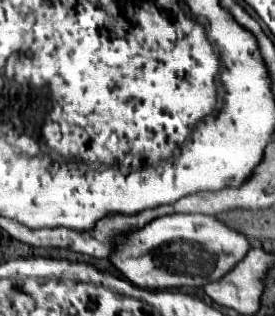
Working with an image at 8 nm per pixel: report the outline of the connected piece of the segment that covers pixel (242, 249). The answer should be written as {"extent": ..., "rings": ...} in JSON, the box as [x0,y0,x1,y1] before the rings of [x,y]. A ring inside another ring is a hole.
{"extent":[111,215,251,289],"rings":[[[165,215],[147,223],[141,231],[119,239],[111,263],[135,285],[145,289],[171,287],[203,287],[221,279],[247,255],[251,243],[247,237],[211,215]]]}

